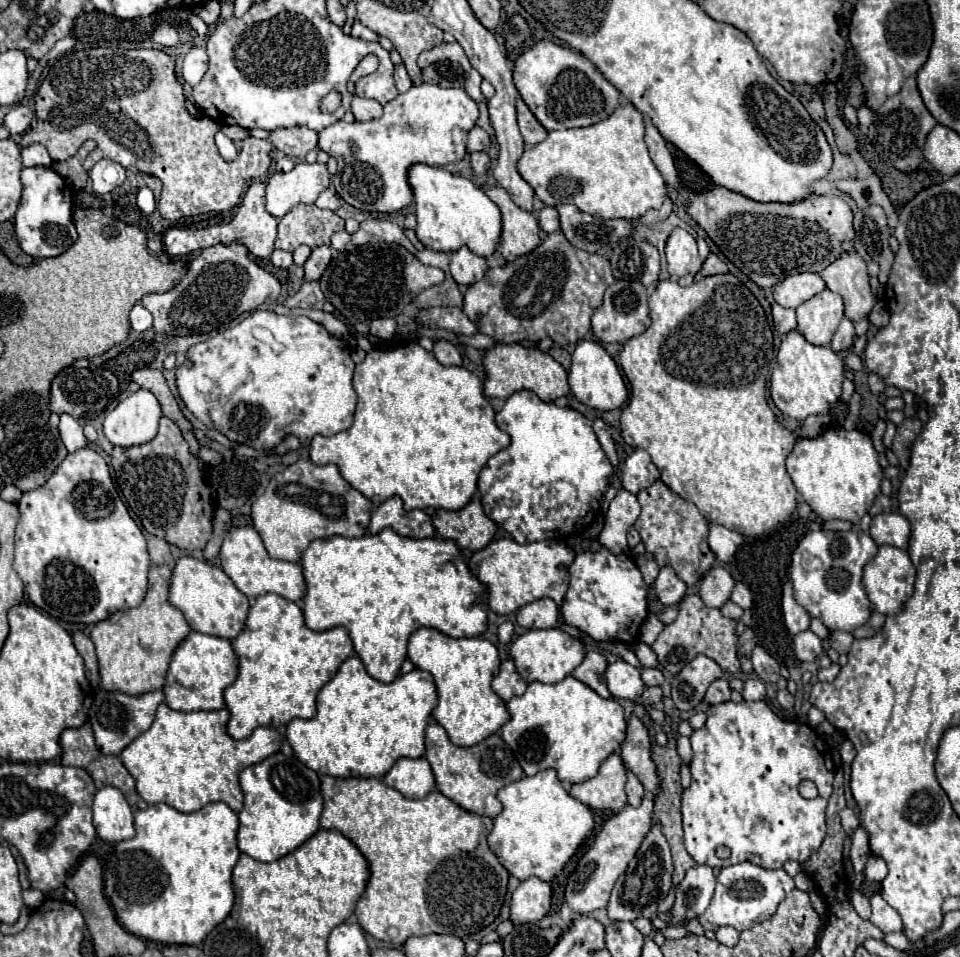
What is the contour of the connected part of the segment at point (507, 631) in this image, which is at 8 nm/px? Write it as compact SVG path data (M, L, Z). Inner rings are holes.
M504 622L498 627L497 637L500 643L509 644L512 641L513 634L514 627L511 622Z

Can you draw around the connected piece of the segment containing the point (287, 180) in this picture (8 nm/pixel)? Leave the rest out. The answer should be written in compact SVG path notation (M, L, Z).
M298 163L288 173L274 173L266 185L266 211L284 217L294 205L312 205L330 185L330 173L320 163Z

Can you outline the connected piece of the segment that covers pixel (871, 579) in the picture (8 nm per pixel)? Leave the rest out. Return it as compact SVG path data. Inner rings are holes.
M880 545L876 557L864 567L862 585L864 585L866 595L876 611L880 611L884 615L894 615L902 609L906 597L910 597L915 578L916 569L914 569L914 565L904 549L898 549L892 545Z

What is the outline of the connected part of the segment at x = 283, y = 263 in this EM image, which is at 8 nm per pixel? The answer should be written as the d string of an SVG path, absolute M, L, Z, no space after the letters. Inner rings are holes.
M276 249L270 257L270 261L276 265L276 267L284 267L288 269L292 265L292 253L290 251L282 251L282 249Z

